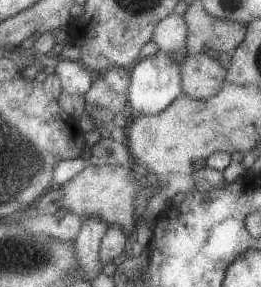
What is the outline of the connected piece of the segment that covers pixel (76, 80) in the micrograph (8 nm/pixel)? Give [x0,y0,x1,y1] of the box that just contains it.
[55,58,95,96]

